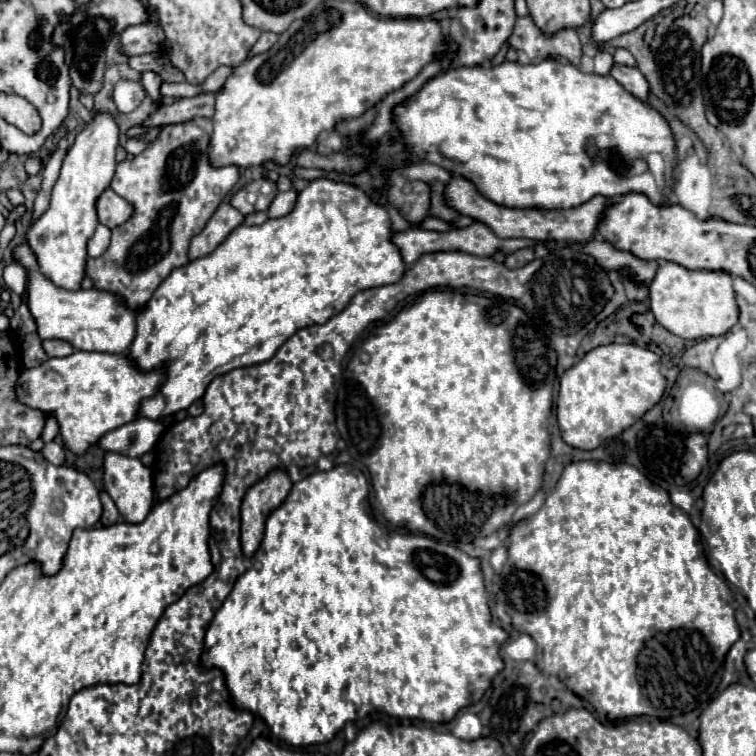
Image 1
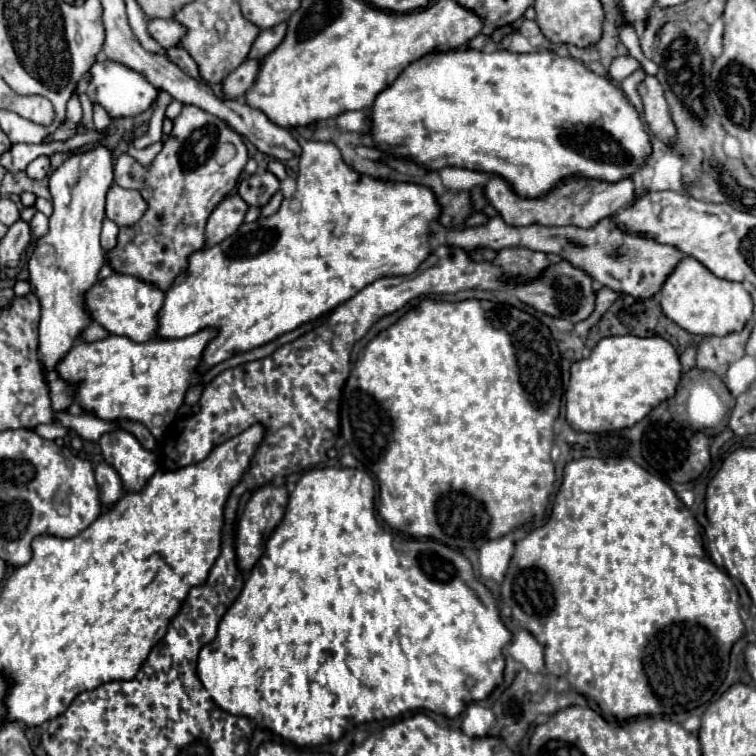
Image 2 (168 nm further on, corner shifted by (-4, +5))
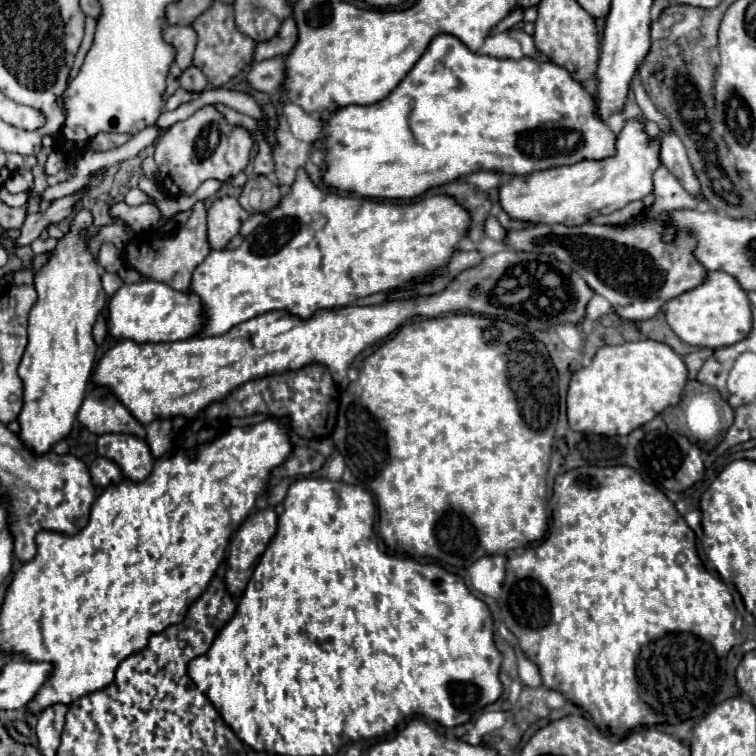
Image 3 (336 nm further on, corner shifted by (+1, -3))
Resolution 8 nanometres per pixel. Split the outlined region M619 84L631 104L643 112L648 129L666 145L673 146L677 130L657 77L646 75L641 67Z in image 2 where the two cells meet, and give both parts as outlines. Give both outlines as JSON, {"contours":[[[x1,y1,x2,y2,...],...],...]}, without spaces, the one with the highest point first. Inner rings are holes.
{"contours":[[[639,68,639,70,635,70,633,74,627,76,622,82,620,82,620,86,625,92,625,95,629,97,629,101,631,104,639,110,639,112,643,112,642,100,639,97,638,86,639,83,645,79,645,70,643,68]],[[645,75,638,86,642,100,643,115,648,129,668,146,676,141,677,130,669,106,665,101,663,87,656,76]]]}

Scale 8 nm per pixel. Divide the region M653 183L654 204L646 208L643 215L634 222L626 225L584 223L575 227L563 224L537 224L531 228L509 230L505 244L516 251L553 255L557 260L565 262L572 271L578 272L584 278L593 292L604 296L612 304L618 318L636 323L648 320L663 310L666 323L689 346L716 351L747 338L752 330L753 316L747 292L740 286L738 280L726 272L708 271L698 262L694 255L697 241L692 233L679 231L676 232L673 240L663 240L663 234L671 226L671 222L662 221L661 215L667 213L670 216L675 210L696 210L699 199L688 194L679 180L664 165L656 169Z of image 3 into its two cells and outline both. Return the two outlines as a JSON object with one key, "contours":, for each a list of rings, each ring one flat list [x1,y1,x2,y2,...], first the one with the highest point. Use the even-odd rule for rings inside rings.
{"contours":[[[660,165,653,177,654,183,654,204,643,211,643,215,629,222,626,225,599,225,584,223,581,226,569,227,563,224,537,224,531,228,521,230,509,230,505,244,516,251,534,252,553,255,565,264,568,264,572,271,578,272,588,283,593,292,604,296,612,308,616,310,616,316,627,321,636,323,656,316,663,309,666,303,688,290,704,283,708,270,696,259,694,252,697,248,697,241,694,235,688,231,676,232,674,239,664,241,663,234,671,226,670,221,662,221,661,215,667,213,672,215,675,210,698,208,699,199,684,190,682,184,671,174,668,168]],[[708,271,703,284,688,290,663,306,666,323,682,341,695,348,714,351,747,338,752,330,752,310,747,292,726,272]]]}

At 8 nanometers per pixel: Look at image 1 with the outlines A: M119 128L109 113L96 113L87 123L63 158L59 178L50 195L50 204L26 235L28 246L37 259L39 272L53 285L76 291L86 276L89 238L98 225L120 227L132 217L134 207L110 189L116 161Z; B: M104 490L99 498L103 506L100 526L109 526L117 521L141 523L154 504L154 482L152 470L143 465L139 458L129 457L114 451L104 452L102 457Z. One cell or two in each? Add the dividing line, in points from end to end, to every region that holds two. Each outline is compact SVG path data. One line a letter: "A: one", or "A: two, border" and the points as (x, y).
A: two, border (109, 188), (96, 199), (96, 214), (100, 223)
B: two, border (104, 490), (114, 503), (120, 519)

